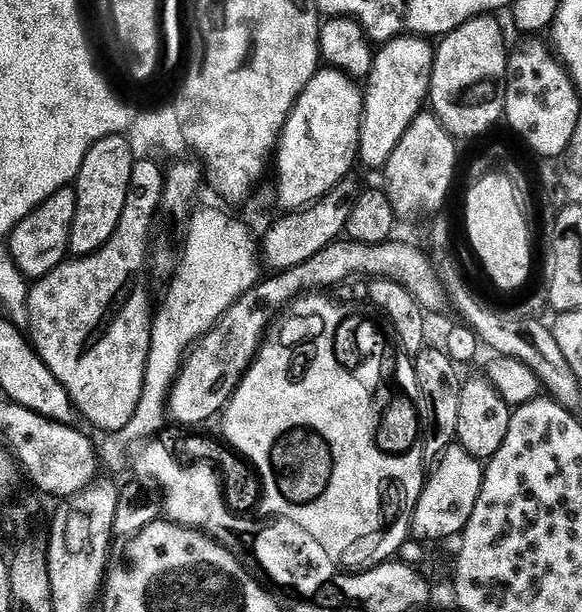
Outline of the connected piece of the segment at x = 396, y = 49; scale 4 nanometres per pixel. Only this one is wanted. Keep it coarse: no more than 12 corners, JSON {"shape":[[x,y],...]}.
{"shape":[[385,42],[364,81],[358,157],[381,170],[423,112],[436,49]]}

